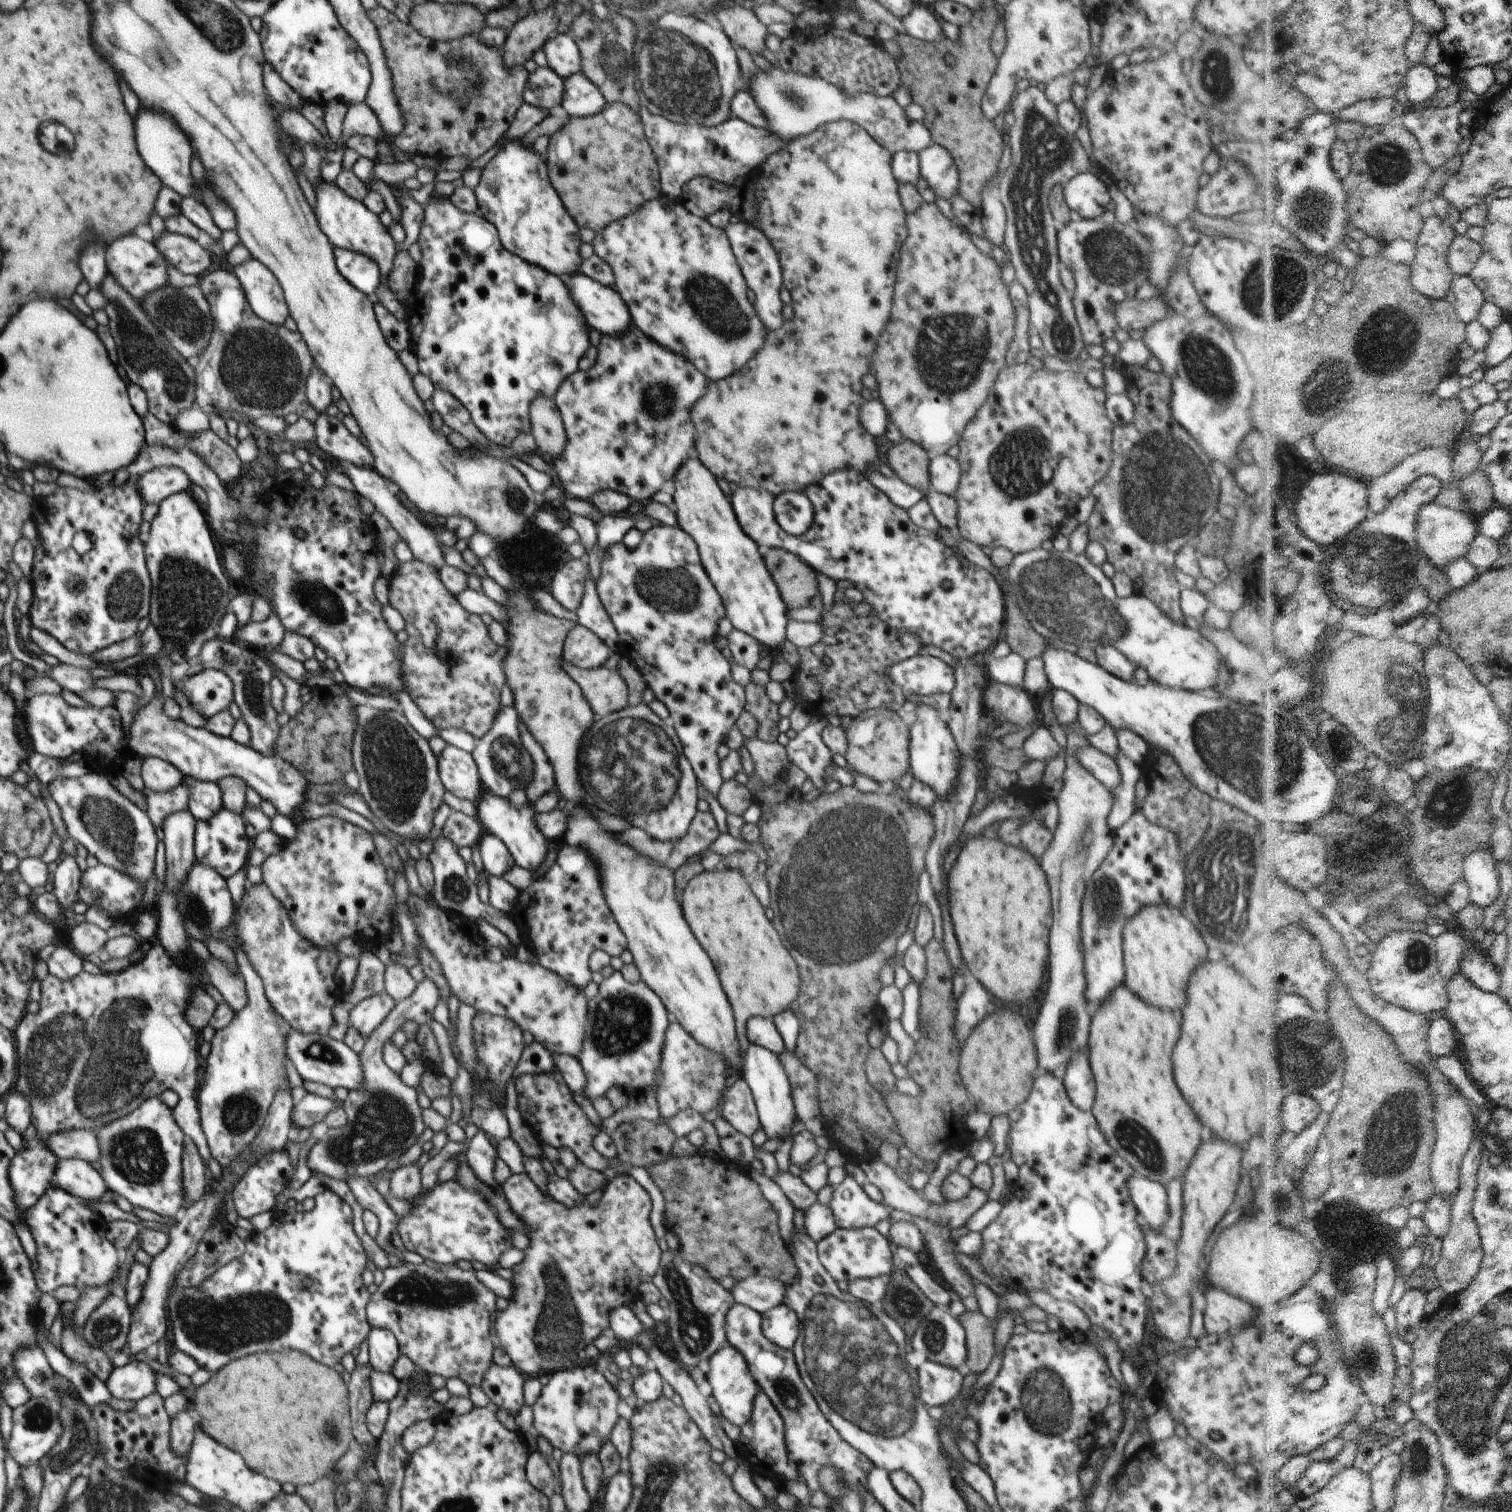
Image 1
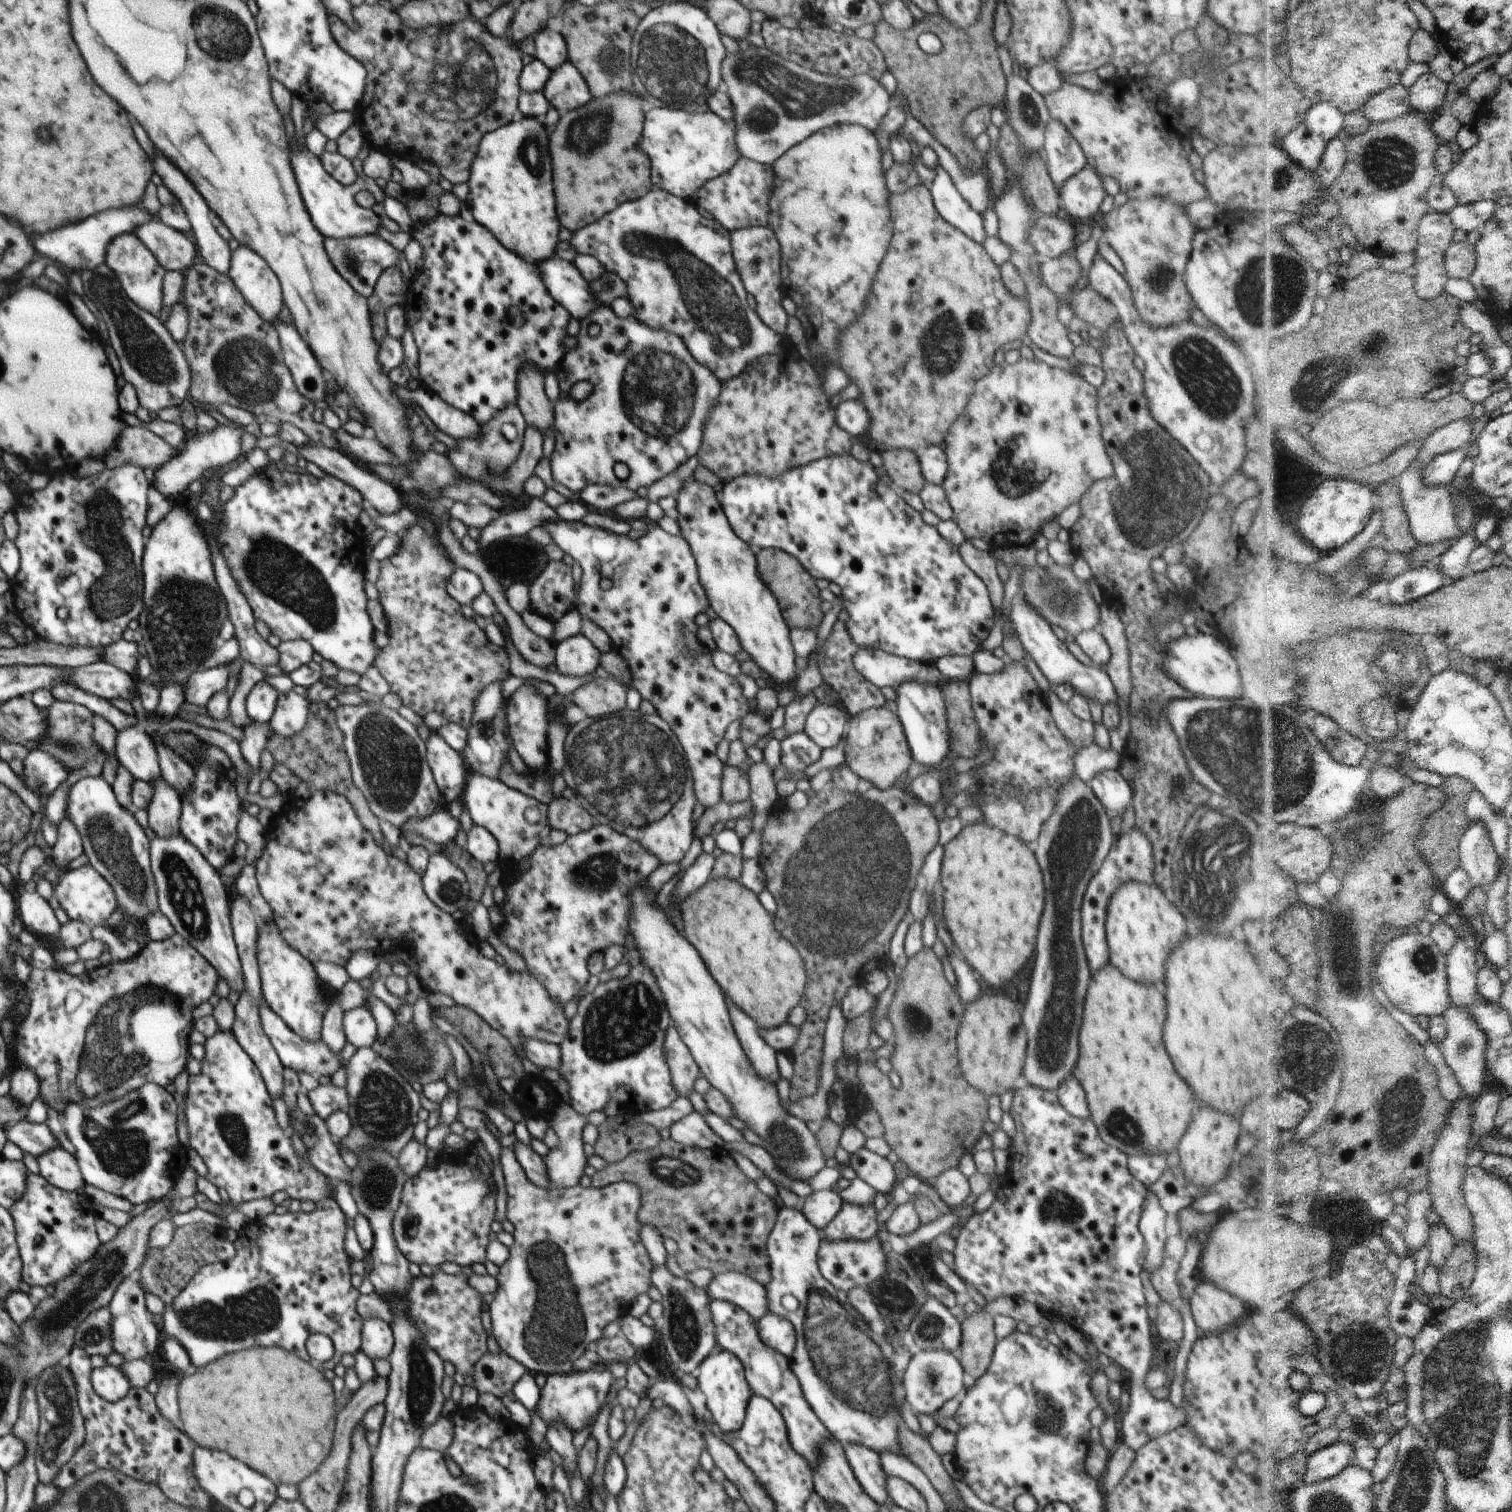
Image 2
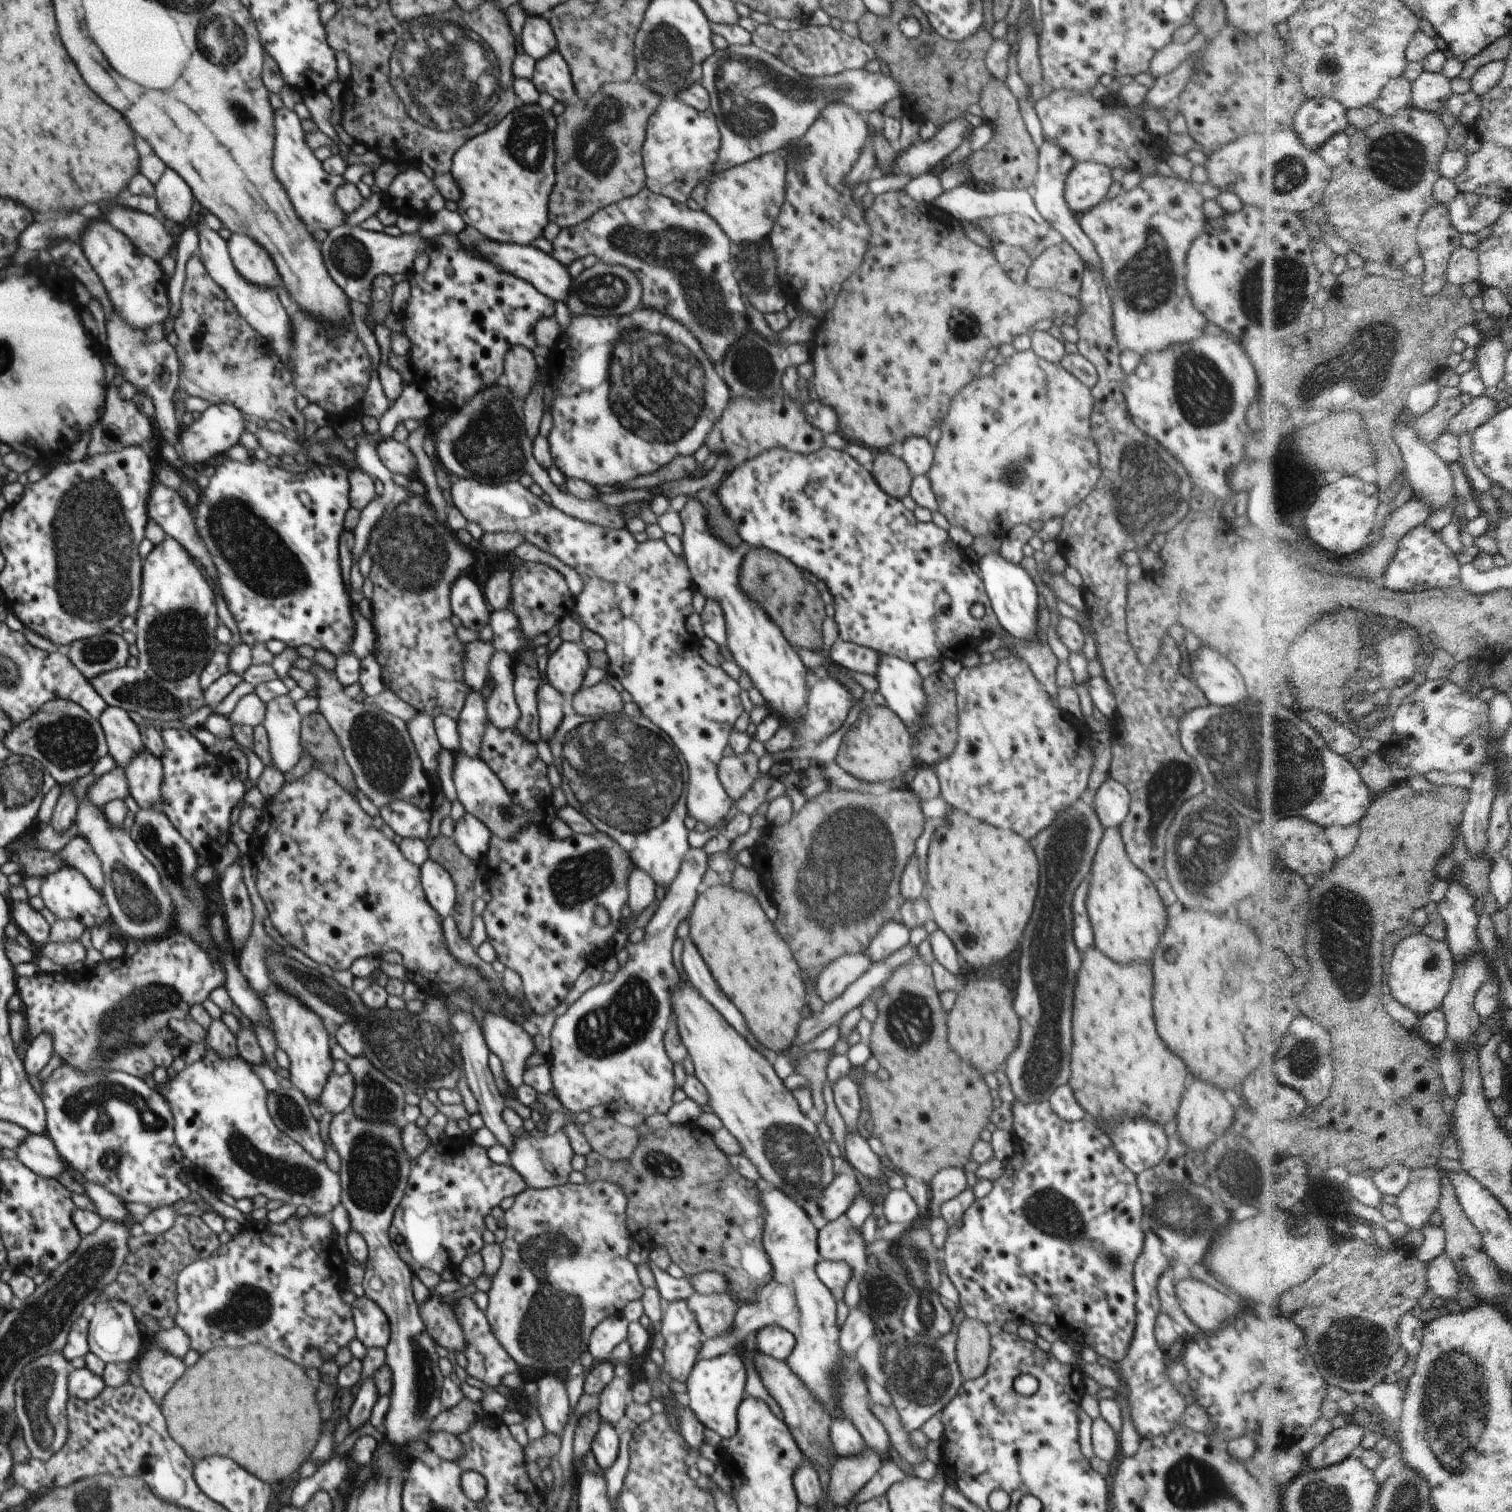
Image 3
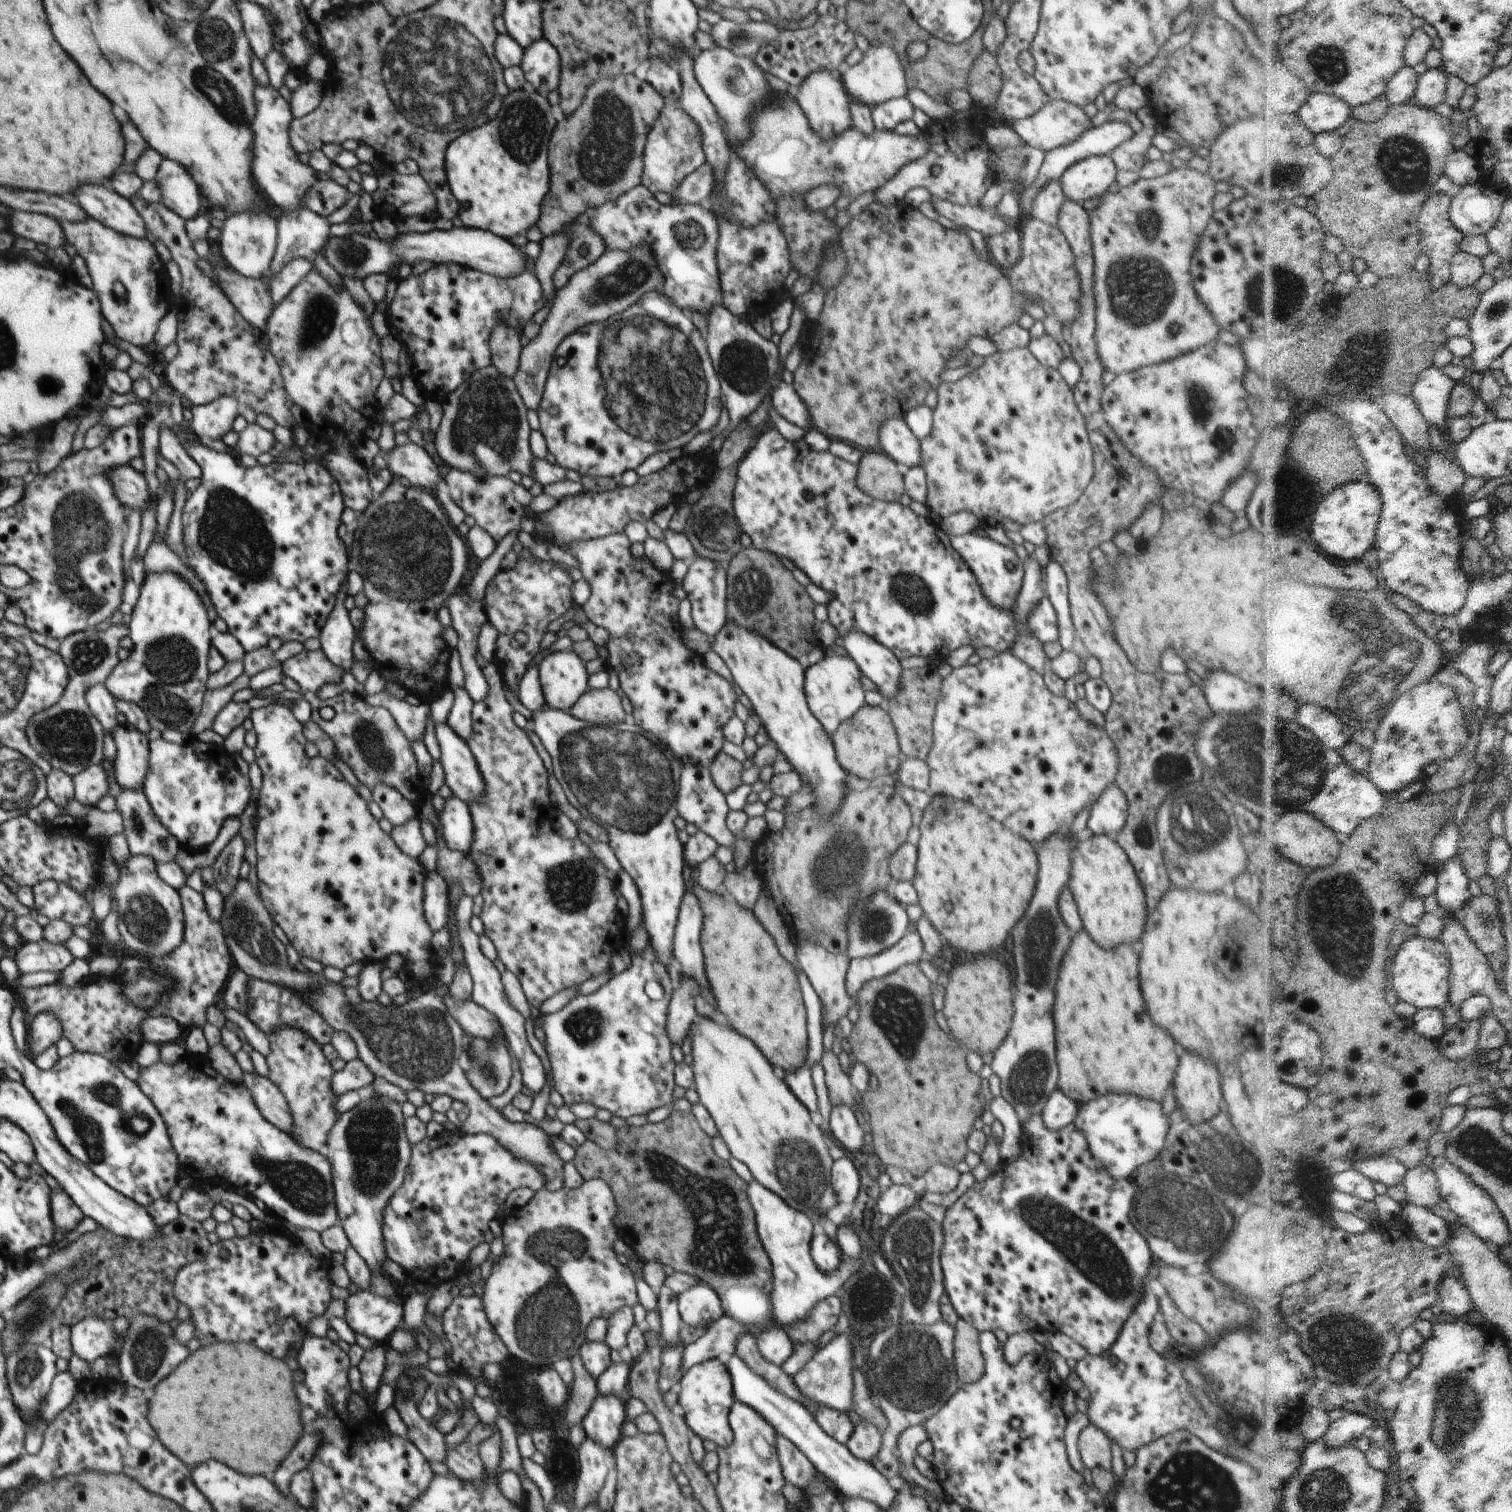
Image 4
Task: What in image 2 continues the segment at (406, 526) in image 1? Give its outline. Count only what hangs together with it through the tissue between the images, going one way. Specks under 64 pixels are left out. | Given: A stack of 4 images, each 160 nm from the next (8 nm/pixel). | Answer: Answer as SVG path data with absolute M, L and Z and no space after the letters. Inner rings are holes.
M312 443L304 444L299 449L299 456L304 457L308 462L314 462L328 475L335 476L338 480L355 488L381 515L395 515L401 510L401 491L398 486L384 480L380 475L363 466L363 464L352 460L346 453L340 452L338 449L331 449Z

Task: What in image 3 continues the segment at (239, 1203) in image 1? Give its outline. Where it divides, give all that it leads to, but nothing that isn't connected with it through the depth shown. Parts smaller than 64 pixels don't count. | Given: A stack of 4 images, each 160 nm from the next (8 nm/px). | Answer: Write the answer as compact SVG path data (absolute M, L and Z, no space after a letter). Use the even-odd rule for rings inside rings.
M208 1047L206 1054L198 1062L177 1072L176 1077L168 1081L160 1091L168 1101L175 1118L176 1144L183 1156L191 1161L192 1166L194 1154L198 1158L198 1168L192 1169L193 1179L200 1186L206 1187L206 1174L214 1174L214 1180L220 1182L222 1188L208 1189L218 1198L224 1192L236 1200L252 1199L262 1194L269 1200L280 1200L288 1205L304 1205L309 1208L312 1216L330 1216L332 1210L341 1204L339 1173L330 1170L325 1160L316 1160L300 1144L276 1128L267 1107L269 1092L250 1066L240 1055L226 1058Z

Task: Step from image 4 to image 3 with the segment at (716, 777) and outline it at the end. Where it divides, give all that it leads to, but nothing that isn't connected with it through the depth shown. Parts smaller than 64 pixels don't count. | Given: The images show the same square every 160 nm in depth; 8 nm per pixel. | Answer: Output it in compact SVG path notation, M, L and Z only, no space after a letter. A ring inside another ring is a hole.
M752 750L721 758L717 775L726 794L734 801L744 796L759 777L758 760Z

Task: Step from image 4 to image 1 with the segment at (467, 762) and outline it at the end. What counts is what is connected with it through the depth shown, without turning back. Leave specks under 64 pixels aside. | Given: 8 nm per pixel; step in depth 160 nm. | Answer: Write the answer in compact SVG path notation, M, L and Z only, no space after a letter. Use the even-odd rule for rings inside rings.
M488 791L483 792L478 804L475 805L482 829L504 842L514 857L516 865L526 870L538 870L544 864L550 841L538 830L532 806L526 805L519 809L510 804L508 799L503 799Z

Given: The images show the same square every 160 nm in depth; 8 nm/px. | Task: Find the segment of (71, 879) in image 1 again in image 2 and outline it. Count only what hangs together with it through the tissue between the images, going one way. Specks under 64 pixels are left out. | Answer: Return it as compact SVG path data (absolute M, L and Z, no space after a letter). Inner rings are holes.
M64 818L57 828L58 841L52 847L51 854L51 863L56 867L46 871L46 878L52 886L57 885L59 878L70 871L66 868L70 862L85 854L80 833L71 820Z

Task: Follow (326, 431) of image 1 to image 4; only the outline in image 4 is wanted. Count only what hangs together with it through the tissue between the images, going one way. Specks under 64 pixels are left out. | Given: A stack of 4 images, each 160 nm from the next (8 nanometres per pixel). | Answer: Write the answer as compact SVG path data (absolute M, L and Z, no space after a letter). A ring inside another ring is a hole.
M410 440L407 444L396 445L388 454L383 455L393 476L406 478L414 487L433 493L443 486L438 466L432 461L423 447Z

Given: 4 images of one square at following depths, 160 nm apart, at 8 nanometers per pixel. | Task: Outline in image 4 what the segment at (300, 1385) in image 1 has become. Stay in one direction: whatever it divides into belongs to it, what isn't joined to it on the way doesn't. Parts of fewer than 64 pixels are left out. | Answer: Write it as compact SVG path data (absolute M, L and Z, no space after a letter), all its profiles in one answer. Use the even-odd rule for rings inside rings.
M254 1343L212 1344L212 1348L206 1346L190 1354L184 1364L180 1364L176 1372L156 1388L147 1419L152 1428L156 1428L159 1441L166 1444L178 1460L186 1460L190 1468L196 1468L206 1460L222 1460L222 1464L230 1464L230 1468L238 1468L238 1472L262 1476L274 1474L282 1464L282 1458L305 1432L300 1424L292 1372L286 1361L260 1352Z

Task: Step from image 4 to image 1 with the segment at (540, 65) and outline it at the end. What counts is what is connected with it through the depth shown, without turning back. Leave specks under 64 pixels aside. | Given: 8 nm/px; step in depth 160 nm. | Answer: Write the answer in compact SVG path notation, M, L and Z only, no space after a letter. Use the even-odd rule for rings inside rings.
M582 72L574 73L564 80L561 105L571 117L597 115L608 104L600 89Z

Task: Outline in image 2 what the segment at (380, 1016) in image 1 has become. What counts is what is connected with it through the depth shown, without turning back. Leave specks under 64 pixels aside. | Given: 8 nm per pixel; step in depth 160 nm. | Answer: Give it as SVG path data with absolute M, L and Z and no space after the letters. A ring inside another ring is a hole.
M364 1005L344 1013L343 1029L347 1041L357 1049L370 1047L377 1040L377 1024L374 1015Z

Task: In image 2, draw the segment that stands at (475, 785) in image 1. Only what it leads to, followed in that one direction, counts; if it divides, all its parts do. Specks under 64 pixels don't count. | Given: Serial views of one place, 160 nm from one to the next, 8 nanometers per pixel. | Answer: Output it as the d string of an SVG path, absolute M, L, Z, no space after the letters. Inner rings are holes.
M432 732L425 746L435 783L444 796L443 802L449 804L461 799L471 773L464 768L463 755L456 752L436 732Z

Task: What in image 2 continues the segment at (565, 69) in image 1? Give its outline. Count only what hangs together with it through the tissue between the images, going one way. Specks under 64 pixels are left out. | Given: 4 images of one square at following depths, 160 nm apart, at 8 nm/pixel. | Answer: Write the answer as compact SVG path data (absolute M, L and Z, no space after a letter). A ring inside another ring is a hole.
M548 28L542 29L533 36L536 46L536 56L550 70L557 69L569 60L567 44L559 32Z

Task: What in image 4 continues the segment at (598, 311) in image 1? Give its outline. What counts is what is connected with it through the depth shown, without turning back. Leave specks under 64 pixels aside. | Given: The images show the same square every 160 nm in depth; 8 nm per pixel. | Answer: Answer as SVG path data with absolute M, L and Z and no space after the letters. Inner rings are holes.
M453 227L451 230L432 229L425 233L400 233L392 242L382 240L374 234L361 236L358 233L349 234L345 237L330 237L326 243L325 257L327 261L338 271L341 277L350 276L364 280L367 276L378 273L397 272L401 264L412 265L418 261L428 261L434 265L439 263L460 263L462 266L479 270L489 275L500 278L512 278L526 272L528 266L528 254L523 248L518 248L510 239L495 235L493 232L482 229L473 229L465 227Z

